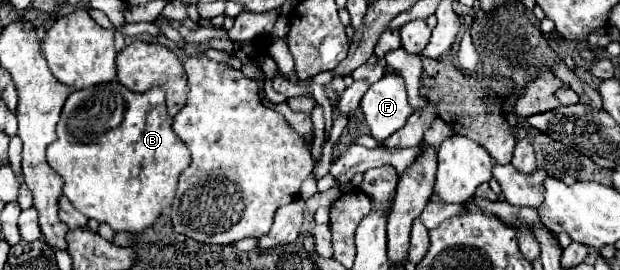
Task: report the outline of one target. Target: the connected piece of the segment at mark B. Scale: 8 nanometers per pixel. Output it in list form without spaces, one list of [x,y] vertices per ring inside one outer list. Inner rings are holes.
[[[114,80],[98,84],[96,88],[72,92],[62,108],[56,136],[58,138],[46,148],[46,160],[64,178],[64,196],[86,218],[112,226],[116,234],[142,234],[150,228],[160,214],[172,206],[178,176],[190,164],[188,148],[180,144],[172,130],[172,118],[166,112],[162,88],[150,88],[144,94],[136,94]]]

